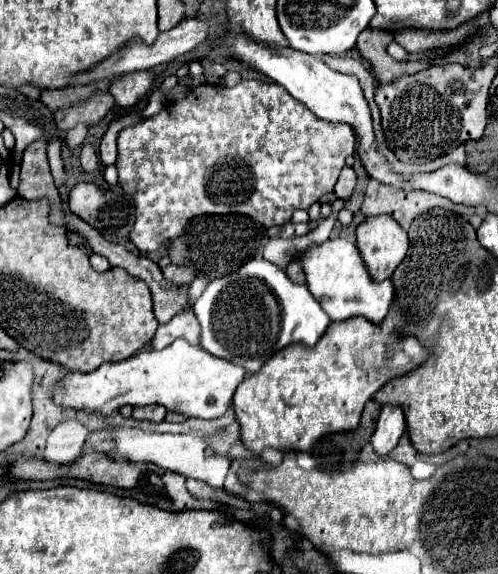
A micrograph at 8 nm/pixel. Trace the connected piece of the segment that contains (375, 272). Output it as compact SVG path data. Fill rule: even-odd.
M377 215L357 225L357 249L371 279L381 283L405 259L409 241L407 233L391 215Z

